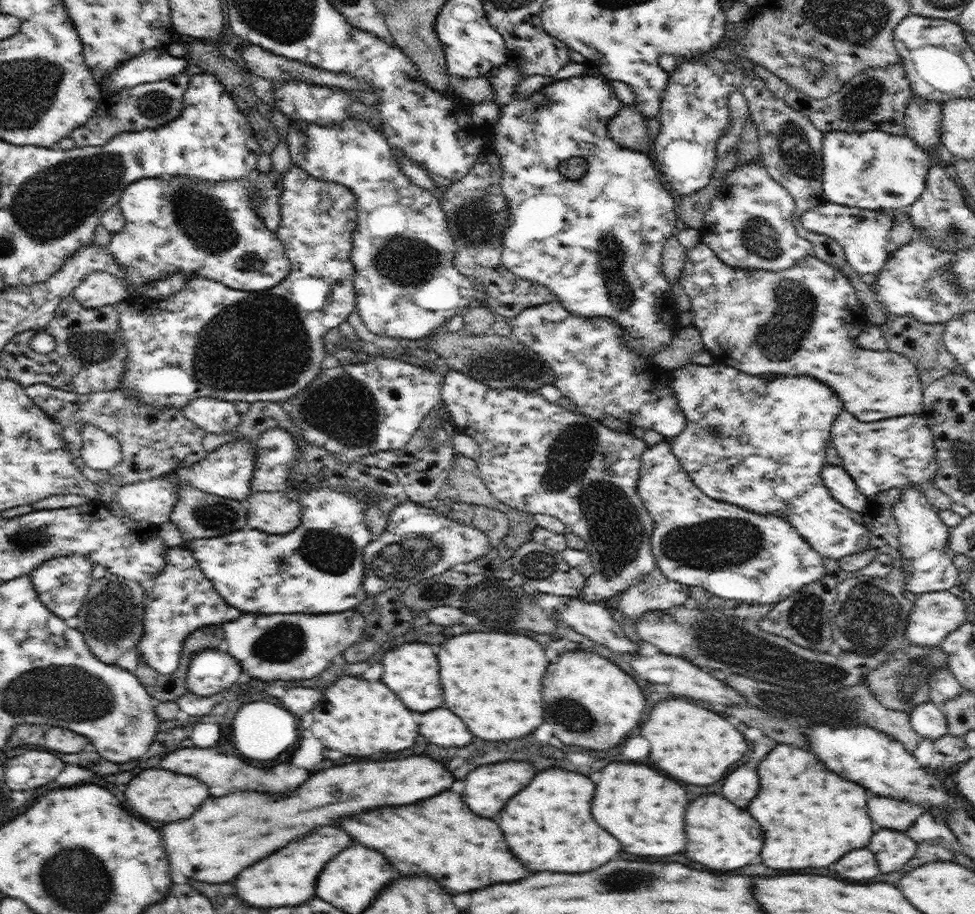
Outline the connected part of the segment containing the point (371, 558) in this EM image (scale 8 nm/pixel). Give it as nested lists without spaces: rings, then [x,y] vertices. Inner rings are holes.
[[[412,501],[398,505],[387,522],[387,528],[374,541],[370,541],[363,552],[364,580],[363,589],[367,596],[374,597],[388,588],[406,590],[413,584],[419,583],[450,569],[456,564],[467,563],[484,556],[491,548],[485,532],[462,524],[456,520],[450,520],[448,516],[438,513],[435,509],[425,508],[421,503]]]

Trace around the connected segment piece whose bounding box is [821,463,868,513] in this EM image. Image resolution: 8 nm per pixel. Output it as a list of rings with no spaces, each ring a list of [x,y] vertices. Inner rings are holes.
[[[825,463],[821,475],[826,488],[834,499],[846,508],[853,510],[852,512],[864,512],[868,498],[858,490],[854,479],[844,467]]]

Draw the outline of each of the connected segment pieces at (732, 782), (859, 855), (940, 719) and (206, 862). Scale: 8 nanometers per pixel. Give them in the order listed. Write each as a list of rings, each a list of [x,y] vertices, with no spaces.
[[[742,766],[738,770],[734,770],[722,784],[722,796],[732,800],[732,804],[746,808],[758,794],[760,782],[758,782],[758,774],[754,768]]]
[[[860,848],[860,850],[852,850],[844,854],[834,866],[836,866],[834,872],[838,876],[850,878],[850,880],[866,880],[880,874],[874,854],[868,848]]]
[[[930,702],[916,706],[910,713],[910,723],[921,739],[936,741],[949,732],[945,714]]]
[[[410,756],[406,760],[388,760],[388,762],[354,762],[344,766],[334,766],[324,772],[318,772],[306,780],[296,792],[290,794],[262,794],[262,792],[234,792],[228,796],[214,798],[210,796],[190,820],[172,822],[162,828],[162,840],[168,854],[168,862],[172,870],[178,870],[186,878],[210,882],[210,884],[222,884],[228,880],[234,880],[244,868],[254,864],[256,860],[266,858],[274,850],[286,846],[296,836],[306,836],[318,826],[324,824],[336,824],[340,818],[358,814],[370,808],[378,806],[404,806],[412,804],[416,800],[436,796],[442,790],[450,788],[454,784],[452,772],[438,760],[432,760],[428,756]]]

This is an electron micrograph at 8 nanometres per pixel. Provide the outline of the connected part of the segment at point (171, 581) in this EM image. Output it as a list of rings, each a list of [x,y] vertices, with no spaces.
[[[166,547],[164,570],[154,580],[152,593],[147,596],[143,618],[143,633],[137,652],[154,670],[172,674],[179,667],[183,642],[203,626],[222,625],[242,616],[242,611],[230,606],[203,573],[196,557],[186,547]]]

